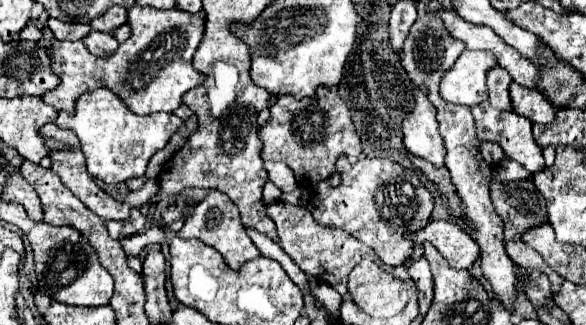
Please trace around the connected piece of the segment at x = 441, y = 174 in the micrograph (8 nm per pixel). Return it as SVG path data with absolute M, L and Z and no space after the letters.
M410 156L410 160L412 160L414 168L422 170L428 176L428 180L434 182L438 186L438 190L448 198L450 208L452 208L450 214L460 218L460 198L456 198L456 192L452 188L452 180L448 176L448 168L436 168L434 164L428 164L426 160L416 160L416 156Z

